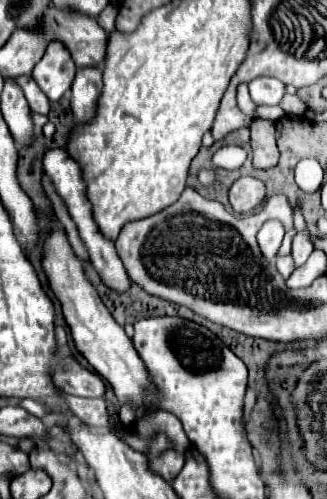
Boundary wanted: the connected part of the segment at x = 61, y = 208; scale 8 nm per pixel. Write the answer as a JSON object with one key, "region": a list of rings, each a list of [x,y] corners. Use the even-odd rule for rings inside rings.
{"region":[[[43,173],[42,183],[43,183],[44,190],[52,203],[57,220],[63,226],[68,241],[71,247],[73,248],[75,254],[81,260],[91,263],[88,252],[79,237],[78,230],[74,221],[70,217],[63,200],[55,192],[54,186],[50,178],[45,173]]]}

